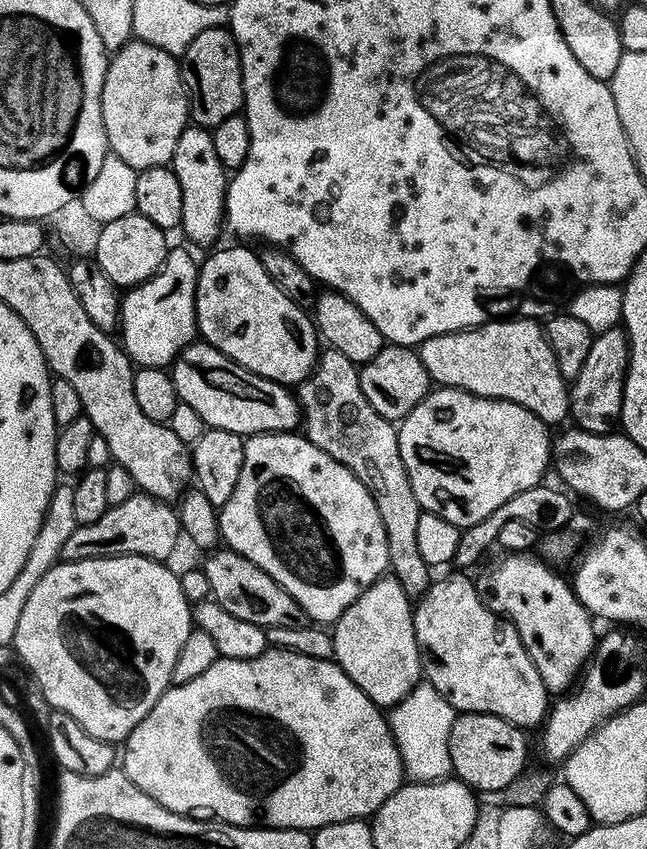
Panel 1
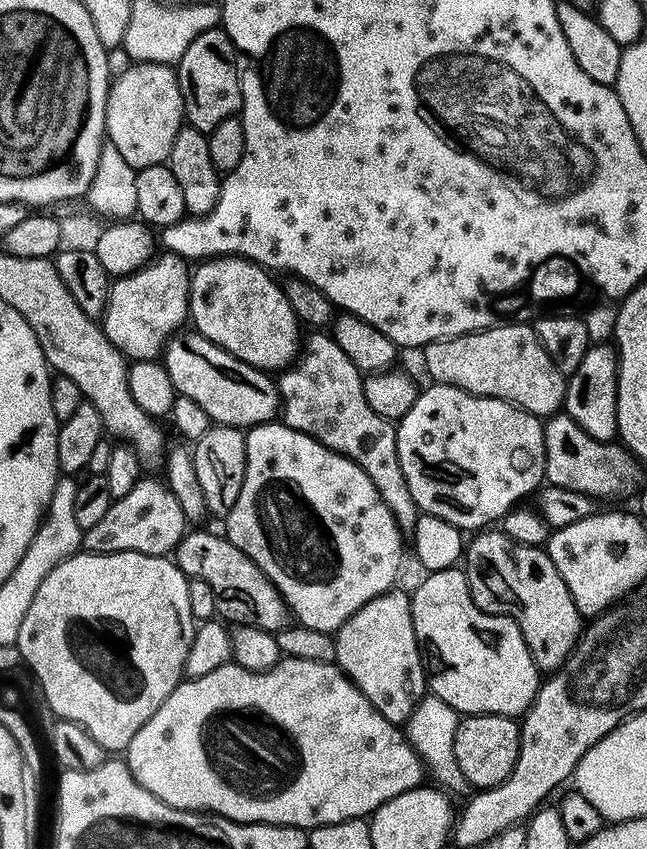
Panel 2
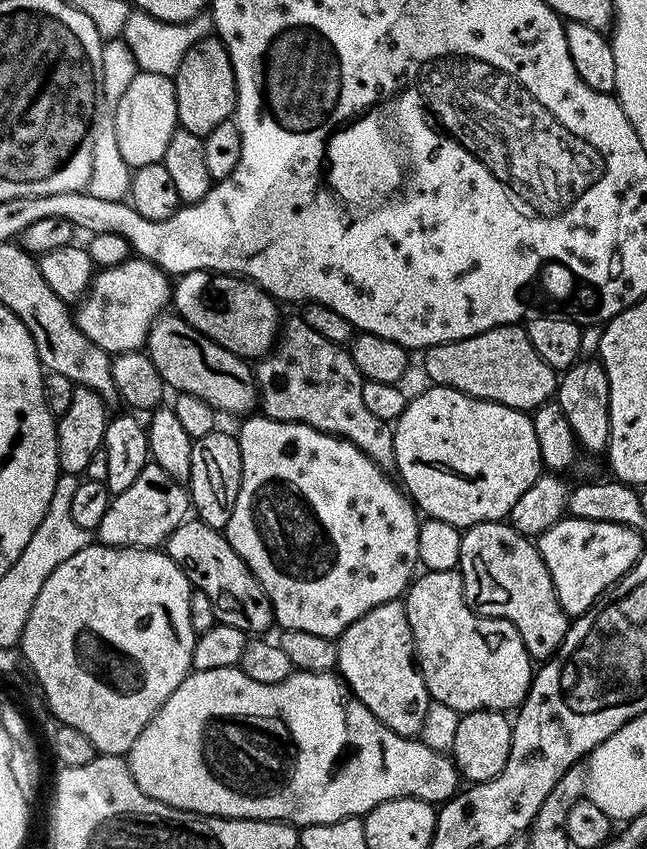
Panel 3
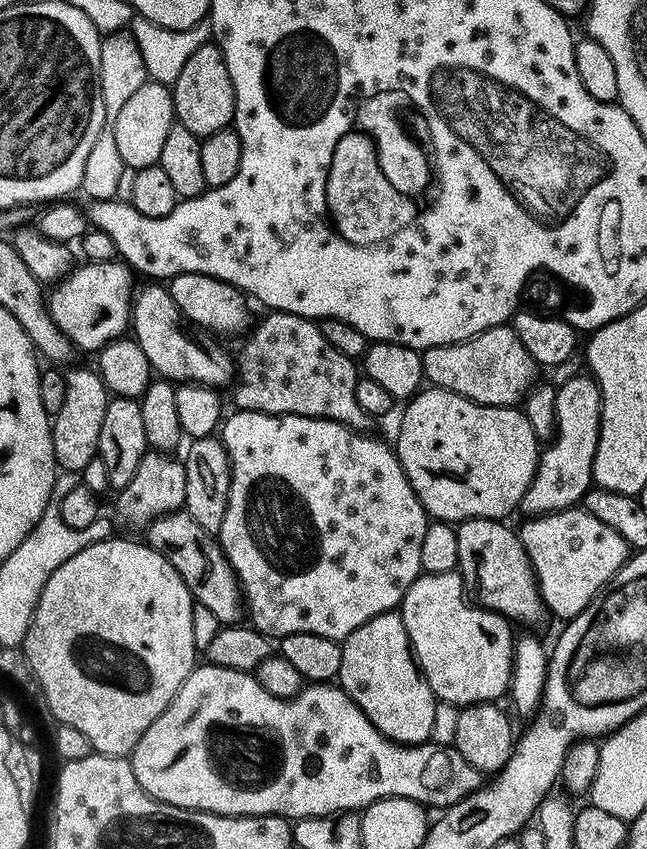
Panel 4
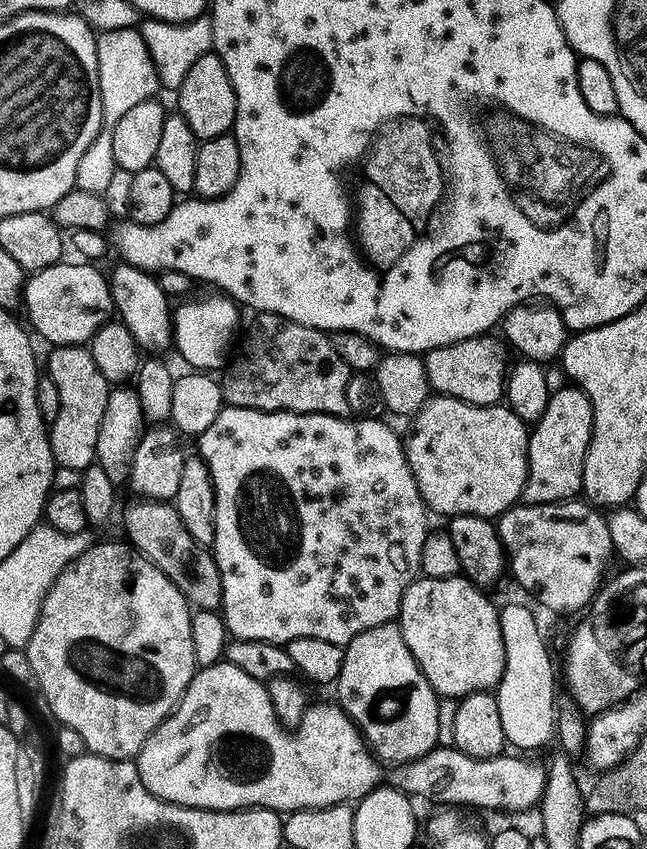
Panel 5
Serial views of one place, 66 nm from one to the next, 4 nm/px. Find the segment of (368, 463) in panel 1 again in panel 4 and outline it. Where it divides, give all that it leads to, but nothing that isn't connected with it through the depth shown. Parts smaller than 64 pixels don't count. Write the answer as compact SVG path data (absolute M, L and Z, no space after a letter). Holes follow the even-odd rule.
M273 311L267 315L245 342L240 360L238 356L238 383L231 389L235 407L245 412L265 412L271 416L313 416L319 420L336 420L348 428L371 429L368 427L373 417L358 402L358 368L352 365L355 364L353 357L334 350L322 334L319 323L307 316Z

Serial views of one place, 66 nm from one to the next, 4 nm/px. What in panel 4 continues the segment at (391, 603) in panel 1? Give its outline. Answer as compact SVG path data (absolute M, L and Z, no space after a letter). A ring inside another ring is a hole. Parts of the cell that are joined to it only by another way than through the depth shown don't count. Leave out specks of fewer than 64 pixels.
M399 611L383 612L342 641L339 687L387 740L415 746L433 739L437 699L424 681Z

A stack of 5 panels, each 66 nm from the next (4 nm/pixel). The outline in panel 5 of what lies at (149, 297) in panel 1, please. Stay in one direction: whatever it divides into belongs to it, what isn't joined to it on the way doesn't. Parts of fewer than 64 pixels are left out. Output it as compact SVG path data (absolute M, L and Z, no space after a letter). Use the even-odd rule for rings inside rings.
M61 262L51 264L42 270L31 273L25 279L22 289L22 308L28 311L27 323L32 323L31 331L49 340L49 345L87 345L102 325L109 323L114 316L112 291L109 277L99 272L92 262Z

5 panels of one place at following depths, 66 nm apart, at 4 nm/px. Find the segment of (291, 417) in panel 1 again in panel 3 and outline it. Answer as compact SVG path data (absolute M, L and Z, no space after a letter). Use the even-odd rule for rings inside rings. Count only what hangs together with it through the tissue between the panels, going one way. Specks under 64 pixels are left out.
M164 312L154 318L148 329L146 354L154 362L165 385L177 393L191 393L205 399L207 386L215 396L213 405L220 412L251 413L257 407L256 377L249 361L201 334L177 313Z

